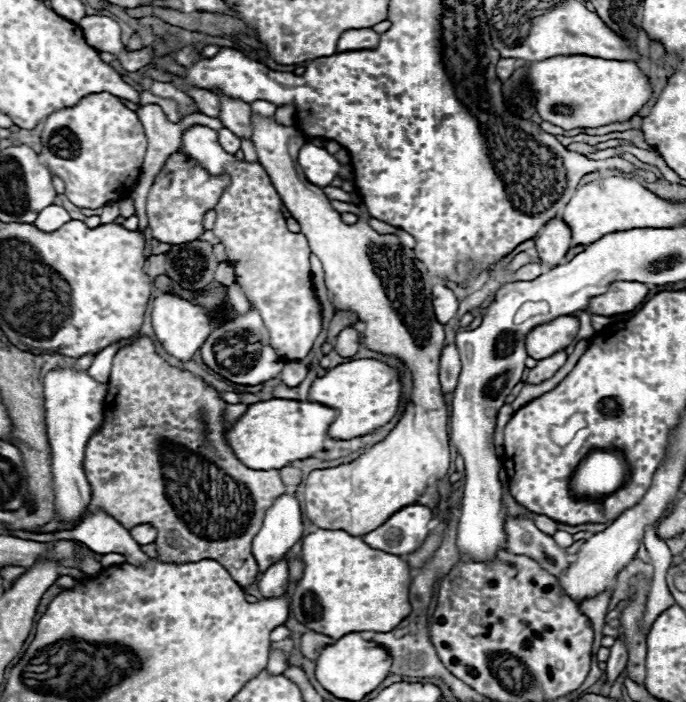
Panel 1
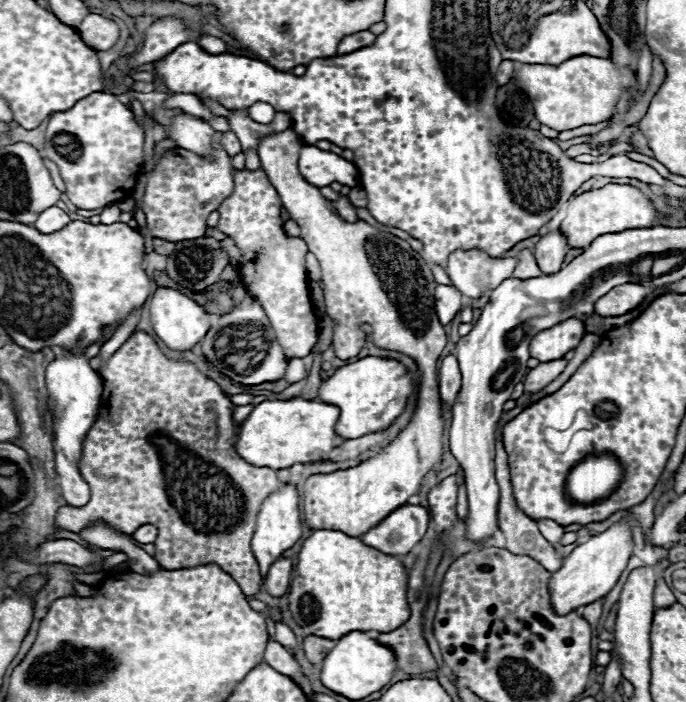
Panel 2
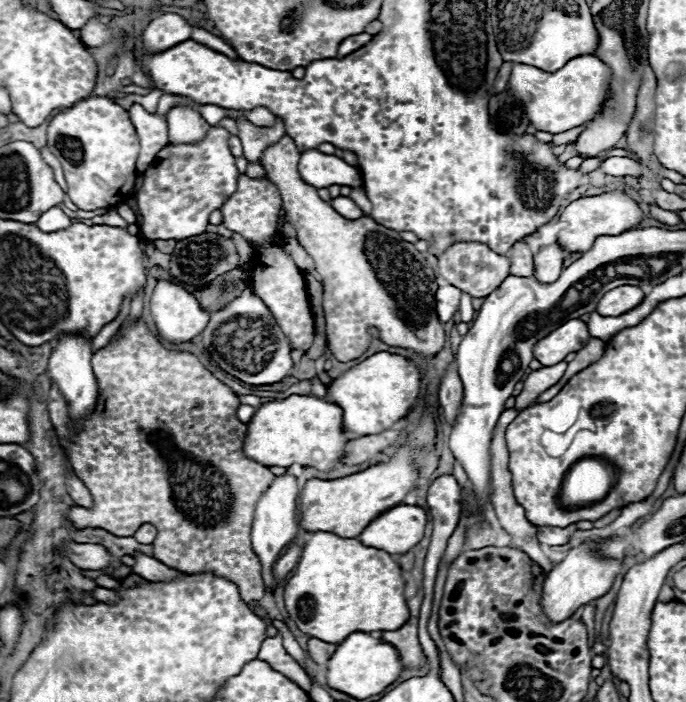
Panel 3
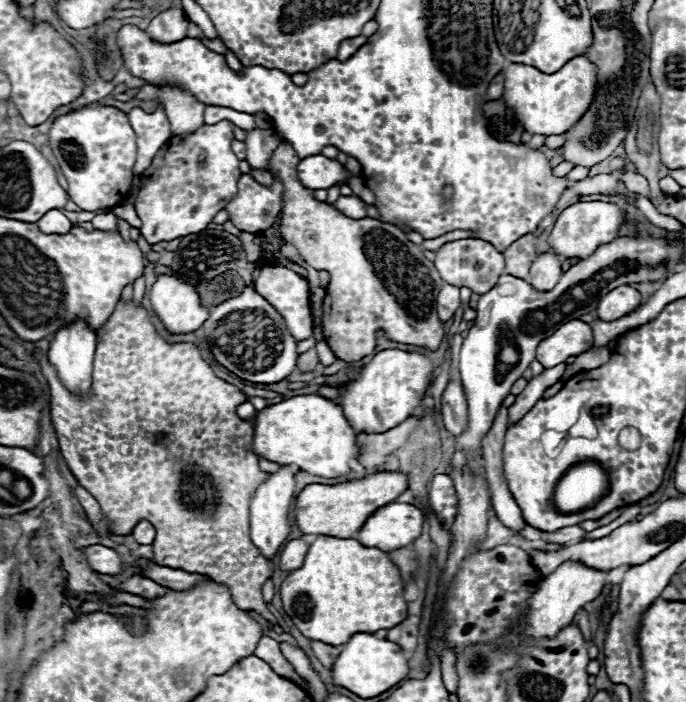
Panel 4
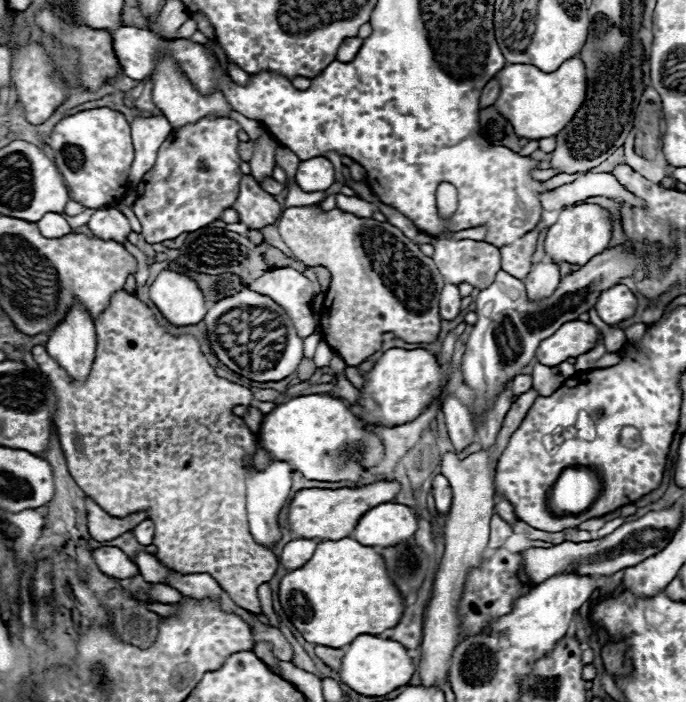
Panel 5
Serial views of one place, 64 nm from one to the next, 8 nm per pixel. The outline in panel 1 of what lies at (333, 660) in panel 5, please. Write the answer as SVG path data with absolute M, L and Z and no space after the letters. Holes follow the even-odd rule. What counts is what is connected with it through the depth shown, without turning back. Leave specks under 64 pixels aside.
M306 632L306 634L302 636L300 650L302 650L302 654L304 654L306 658L316 660L316 658L320 656L320 652L322 652L326 646L330 646L330 644L334 644L334 640L328 638L328 636L316 634L316 632Z

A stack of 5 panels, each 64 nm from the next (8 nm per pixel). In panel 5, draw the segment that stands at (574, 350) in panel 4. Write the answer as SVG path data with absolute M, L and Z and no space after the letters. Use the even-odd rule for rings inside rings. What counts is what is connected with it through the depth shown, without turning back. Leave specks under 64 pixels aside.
M572 320L568 324L562 324L548 340L542 340L536 358L544 366L558 366L566 362L568 358L578 358L586 352L590 352L600 338L600 332L594 324Z

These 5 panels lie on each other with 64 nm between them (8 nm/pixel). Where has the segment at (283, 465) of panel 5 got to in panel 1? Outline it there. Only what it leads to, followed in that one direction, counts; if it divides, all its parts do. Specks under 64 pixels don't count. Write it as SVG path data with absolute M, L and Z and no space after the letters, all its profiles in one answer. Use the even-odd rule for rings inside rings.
M294 494L278 496L264 514L260 532L252 540L252 552L260 572L266 572L276 560L284 560L286 552L302 538L302 514Z

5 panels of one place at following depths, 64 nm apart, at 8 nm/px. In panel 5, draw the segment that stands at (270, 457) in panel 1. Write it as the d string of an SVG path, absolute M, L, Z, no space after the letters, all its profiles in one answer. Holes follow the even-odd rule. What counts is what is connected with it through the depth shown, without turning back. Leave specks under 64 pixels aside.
M308 394L278 404L276 410L264 416L258 442L270 456L290 462L308 480L356 482L360 468L372 468L384 458L384 444L376 428L358 420L346 400L330 394Z

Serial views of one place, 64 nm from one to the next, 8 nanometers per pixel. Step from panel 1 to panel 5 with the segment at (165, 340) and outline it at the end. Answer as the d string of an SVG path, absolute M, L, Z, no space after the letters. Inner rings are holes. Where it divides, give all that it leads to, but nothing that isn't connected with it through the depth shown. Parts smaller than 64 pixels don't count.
M162 270L150 286L150 300L176 326L198 324L206 316L204 294L196 282L176 270Z

